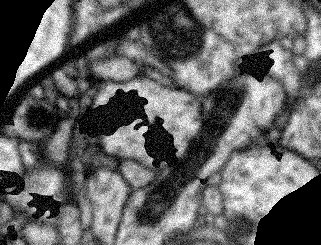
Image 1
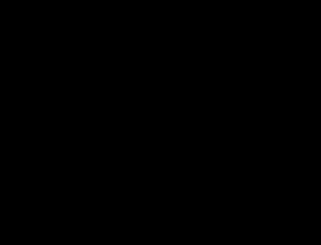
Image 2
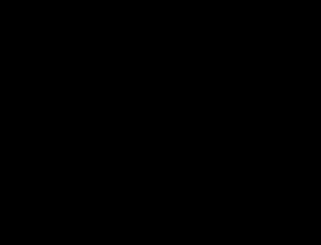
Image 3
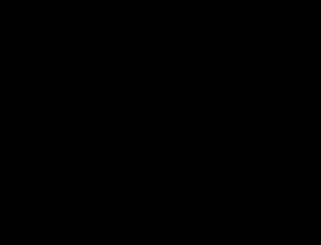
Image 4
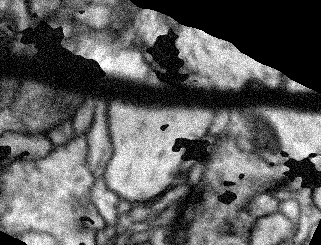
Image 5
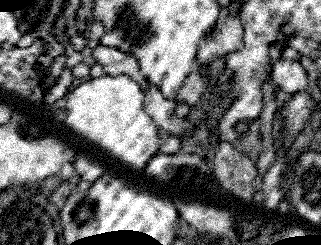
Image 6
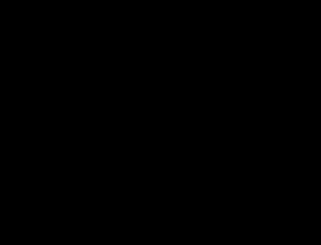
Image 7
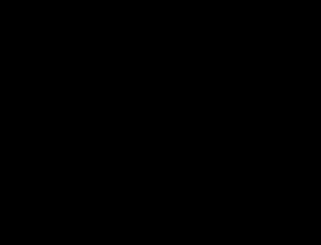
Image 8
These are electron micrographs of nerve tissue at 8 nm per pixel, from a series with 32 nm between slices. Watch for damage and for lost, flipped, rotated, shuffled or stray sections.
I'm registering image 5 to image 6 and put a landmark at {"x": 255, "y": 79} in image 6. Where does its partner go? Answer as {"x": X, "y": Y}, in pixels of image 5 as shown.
{"x": 14, "y": 106}

